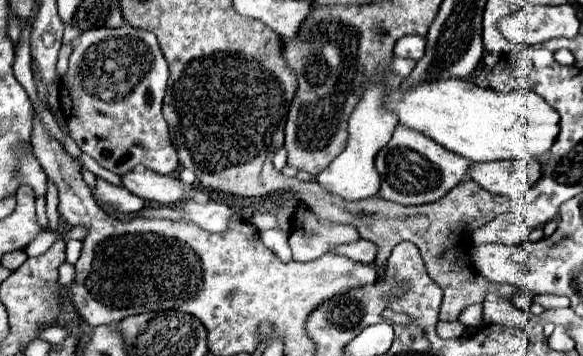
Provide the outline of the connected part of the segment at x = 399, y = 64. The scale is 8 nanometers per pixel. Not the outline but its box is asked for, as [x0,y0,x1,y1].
[390,57,416,77]

